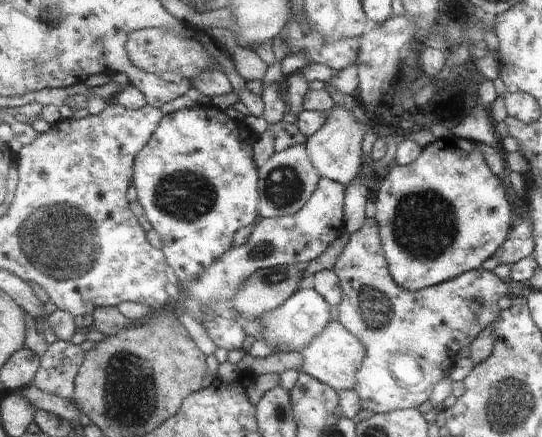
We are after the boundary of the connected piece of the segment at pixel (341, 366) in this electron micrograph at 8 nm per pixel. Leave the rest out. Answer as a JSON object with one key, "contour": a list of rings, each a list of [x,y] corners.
{"contour":[[[330,322],[327,328],[315,337],[303,350],[300,351],[303,362],[302,368],[321,382],[331,385],[337,392],[354,390],[356,374],[363,364],[367,351],[365,345],[350,330],[340,322]]]}

